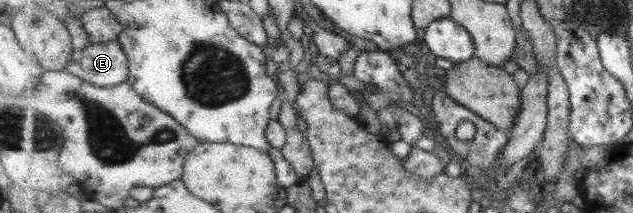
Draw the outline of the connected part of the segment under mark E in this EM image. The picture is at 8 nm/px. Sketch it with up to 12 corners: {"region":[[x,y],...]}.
{"region":[[118,41],[74,52],[67,72],[103,87],[125,83],[129,56]]}

